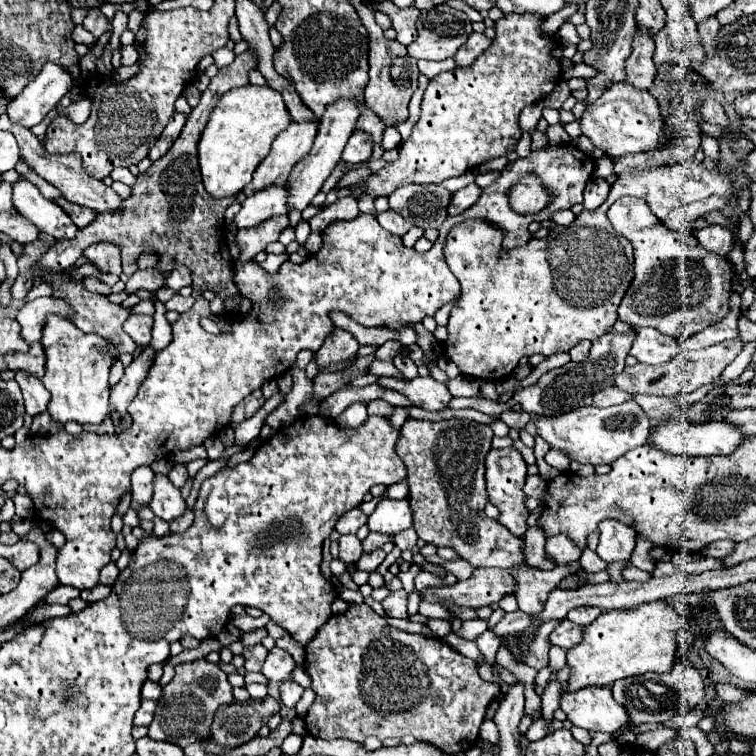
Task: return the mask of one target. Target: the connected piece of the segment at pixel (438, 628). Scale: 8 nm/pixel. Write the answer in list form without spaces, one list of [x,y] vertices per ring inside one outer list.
[[[432,617],[428,619],[426,625],[428,625],[428,629],[430,629],[434,635],[438,635],[438,637],[444,637],[446,633],[450,633],[450,627],[452,627],[448,621],[444,621],[444,619],[432,619]]]

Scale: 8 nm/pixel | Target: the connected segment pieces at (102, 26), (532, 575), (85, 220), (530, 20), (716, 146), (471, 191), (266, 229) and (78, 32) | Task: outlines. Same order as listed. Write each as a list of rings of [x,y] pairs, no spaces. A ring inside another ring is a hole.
[[[90,9],[84,23],[82,23],[96,39],[102,37],[104,33],[110,33],[114,27],[112,27],[112,21],[100,13],[100,9]]]
[[[572,563],[570,567],[554,567],[552,571],[534,569],[528,565],[514,565],[510,567],[510,575],[518,581],[518,589],[514,589],[514,597],[518,599],[518,605],[526,613],[538,613],[544,609],[544,603],[552,589],[570,573],[580,569],[578,563]]]
[[[60,197],[56,203],[58,203],[58,205],[72,217],[72,221],[76,223],[78,229],[84,229],[86,225],[90,225],[90,223],[94,221],[94,217],[96,217],[96,213],[94,213],[92,209],[74,205],[74,203],[70,203],[70,201],[64,201],[64,197]]]
[[[504,15],[502,19],[496,21],[496,37],[492,45],[470,65],[464,69],[452,69],[446,73],[436,75],[430,79],[424,99],[422,99],[422,115],[418,123],[412,129],[412,135],[408,141],[404,141],[398,149],[400,157],[394,163],[388,163],[382,171],[372,173],[364,183],[366,183],[366,193],[370,197],[388,197],[394,189],[410,183],[440,183],[448,177],[462,175],[464,171],[478,167],[482,161],[490,157],[504,155],[508,149],[514,147],[514,143],[520,139],[520,129],[518,129],[518,113],[522,107],[542,101],[550,95],[554,85],[560,81],[560,59],[552,55],[556,49],[556,37],[546,33],[542,29],[544,17],[518,17],[514,15]]]
[[[702,135],[702,143],[700,143],[700,149],[708,155],[708,157],[712,157],[712,159],[718,159],[720,157],[720,143],[718,143],[718,139],[714,139],[714,137],[710,137],[710,135]]]
[[[472,183],[472,185],[468,185],[468,187],[464,187],[464,189],[456,191],[456,193],[452,193],[452,201],[448,205],[448,213],[450,215],[458,215],[464,209],[468,209],[470,205],[474,205],[476,199],[480,197],[480,191],[482,189],[476,183]]]
[[[278,215],[262,221],[262,225],[256,225],[254,229],[238,229],[236,243],[240,245],[240,261],[254,259],[256,253],[266,251],[266,245],[270,241],[278,241],[280,231],[288,225],[288,215]]]
[[[76,25],[76,29],[74,29],[74,41],[76,43],[84,43],[84,45],[96,45],[98,43],[82,25]]]

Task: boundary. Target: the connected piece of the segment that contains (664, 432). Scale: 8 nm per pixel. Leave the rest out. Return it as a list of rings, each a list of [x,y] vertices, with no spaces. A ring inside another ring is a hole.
[[[668,419],[652,431],[648,445],[670,455],[696,457],[696,455],[728,455],[740,445],[740,441],[742,441],[742,433],[734,425],[728,425],[724,421],[708,421],[706,425],[690,425],[688,421]]]

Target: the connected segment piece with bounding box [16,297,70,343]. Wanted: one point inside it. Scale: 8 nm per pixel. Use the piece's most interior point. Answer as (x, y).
(32, 316)

